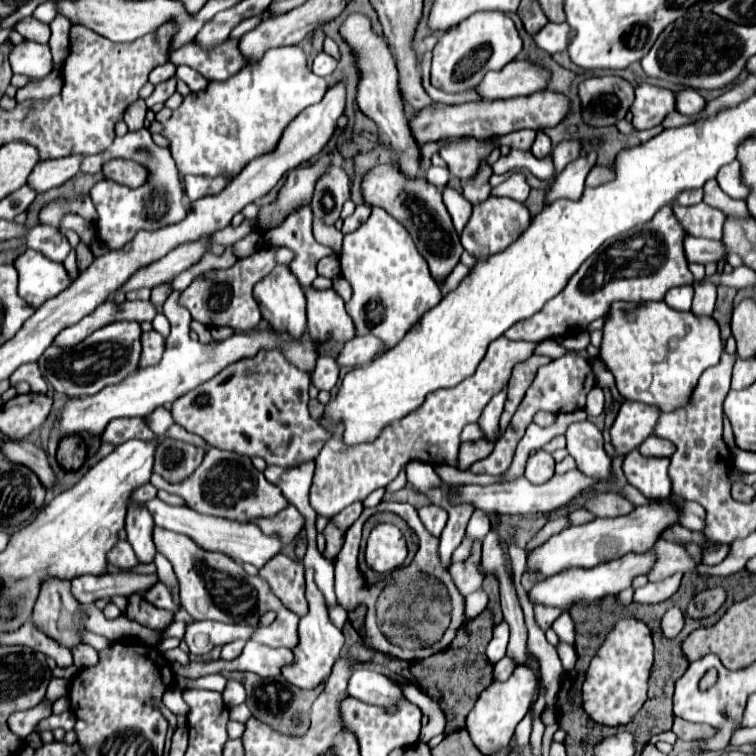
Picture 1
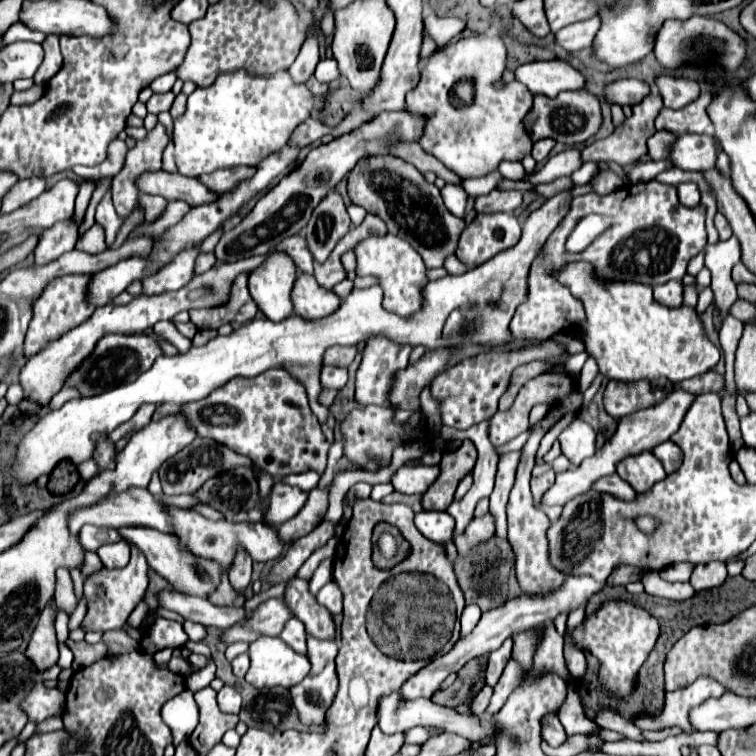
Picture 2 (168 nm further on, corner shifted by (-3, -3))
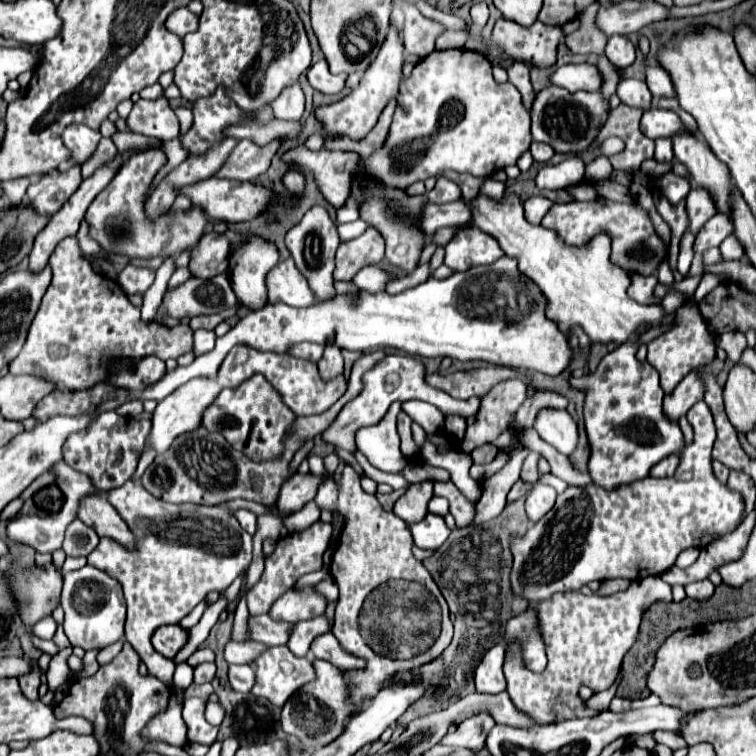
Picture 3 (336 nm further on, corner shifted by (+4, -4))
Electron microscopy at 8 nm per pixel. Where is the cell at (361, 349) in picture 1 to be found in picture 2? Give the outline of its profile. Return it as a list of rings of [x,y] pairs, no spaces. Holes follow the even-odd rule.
[[[334,345],[324,353],[324,365],[334,365],[334,367],[348,367],[358,353],[358,347],[338,347]]]

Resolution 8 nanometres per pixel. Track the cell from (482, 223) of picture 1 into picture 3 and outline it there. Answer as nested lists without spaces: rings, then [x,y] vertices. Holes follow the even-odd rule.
[[[477,228],[457,232],[445,246],[445,264],[451,270],[467,270],[481,264],[493,264],[503,256],[497,240]]]

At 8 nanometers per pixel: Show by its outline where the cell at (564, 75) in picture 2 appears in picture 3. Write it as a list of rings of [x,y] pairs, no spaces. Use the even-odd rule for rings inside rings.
[[[589,62],[567,64],[555,70],[555,74],[551,76],[551,82],[561,88],[567,88],[569,92],[577,92],[577,90],[601,92],[603,74],[595,64],[589,64]]]

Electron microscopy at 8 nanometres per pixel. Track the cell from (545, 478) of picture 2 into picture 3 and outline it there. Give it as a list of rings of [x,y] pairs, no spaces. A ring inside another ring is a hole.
[[[537,482],[527,496],[527,502],[525,502],[525,510],[527,510],[529,520],[531,522],[541,520],[553,508],[555,498],[557,498],[557,492],[551,486],[545,486],[545,484]]]

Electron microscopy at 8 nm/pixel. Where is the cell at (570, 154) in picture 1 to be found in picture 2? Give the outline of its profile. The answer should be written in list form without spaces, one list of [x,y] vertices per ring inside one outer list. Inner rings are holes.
[[[650,93],[646,95],[638,105],[632,107],[632,117],[626,119],[624,127],[622,129],[614,129],[614,133],[606,139],[600,139],[600,141],[594,141],[590,145],[586,145],[582,149],[582,161],[614,161],[618,165],[632,165],[636,163],[644,153],[646,153],[646,141],[650,135],[656,133],[656,127],[654,127],[654,121],[658,117],[658,113],[662,111],[664,103],[662,103],[662,97],[660,93]]]

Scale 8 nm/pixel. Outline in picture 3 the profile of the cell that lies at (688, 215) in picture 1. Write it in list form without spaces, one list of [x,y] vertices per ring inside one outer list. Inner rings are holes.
[[[717,212],[711,220],[707,220],[705,226],[701,226],[701,230],[695,236],[693,262],[691,262],[691,270],[687,276],[701,276],[705,272],[703,252],[707,252],[709,248],[717,248],[731,232],[733,232],[733,224],[727,214]]]

